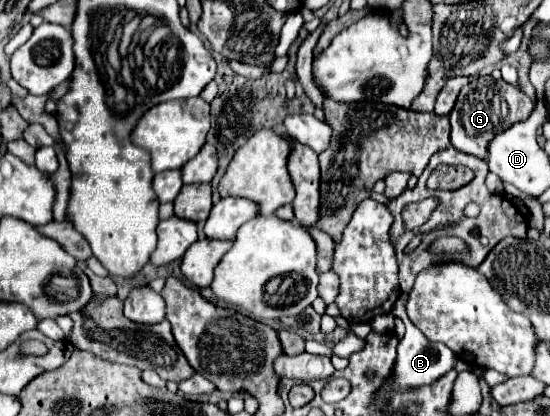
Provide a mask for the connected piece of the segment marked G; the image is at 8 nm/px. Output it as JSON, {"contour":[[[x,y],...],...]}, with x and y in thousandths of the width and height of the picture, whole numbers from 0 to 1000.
{"contour":[[[869,185],[858,190],[833,228],[825,262],[818,267],[818,300],[822,300],[822,353],[873,377],[887,387],[887,349],[891,339],[905,325],[916,320],[927,300],[956,291],[971,262],[971,248],[956,224],[949,224],[942,209],[920,200],[920,195],[902,195],[895,185]]]}

